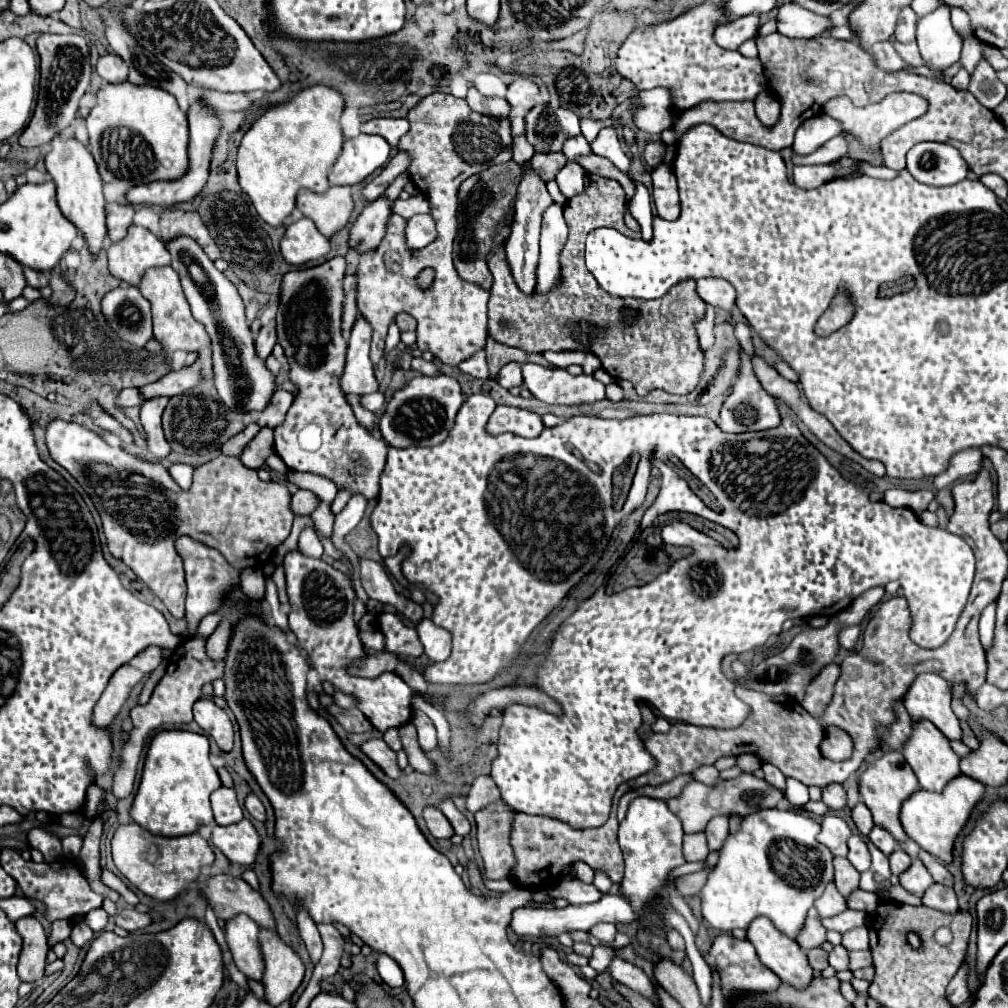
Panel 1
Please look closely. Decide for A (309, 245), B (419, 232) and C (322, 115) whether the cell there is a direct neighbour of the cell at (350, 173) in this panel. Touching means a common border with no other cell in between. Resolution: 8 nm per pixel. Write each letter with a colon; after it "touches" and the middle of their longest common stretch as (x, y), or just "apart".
A: apart
B: apart
C: touches (334, 163)

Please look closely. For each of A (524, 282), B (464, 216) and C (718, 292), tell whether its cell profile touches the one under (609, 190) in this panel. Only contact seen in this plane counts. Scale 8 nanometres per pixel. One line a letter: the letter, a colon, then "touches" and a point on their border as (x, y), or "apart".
A: touches (513, 277)
B: touches (489, 266)
C: touches (699, 294)

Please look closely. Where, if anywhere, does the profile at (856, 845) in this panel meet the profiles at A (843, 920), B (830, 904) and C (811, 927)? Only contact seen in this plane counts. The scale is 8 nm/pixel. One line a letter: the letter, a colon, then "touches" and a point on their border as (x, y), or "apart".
A: apart
B: apart
C: apart

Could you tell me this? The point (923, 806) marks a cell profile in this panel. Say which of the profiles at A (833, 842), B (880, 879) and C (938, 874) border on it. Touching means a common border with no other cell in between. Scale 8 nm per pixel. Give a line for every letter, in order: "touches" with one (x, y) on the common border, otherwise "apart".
A: apart
B: apart
C: touches (934, 856)

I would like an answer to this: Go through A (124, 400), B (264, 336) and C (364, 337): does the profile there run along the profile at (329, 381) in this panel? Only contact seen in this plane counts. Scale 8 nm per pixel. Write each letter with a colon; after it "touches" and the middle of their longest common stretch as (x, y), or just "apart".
A: apart
B: touches (275, 330)
C: touches (343, 369)

